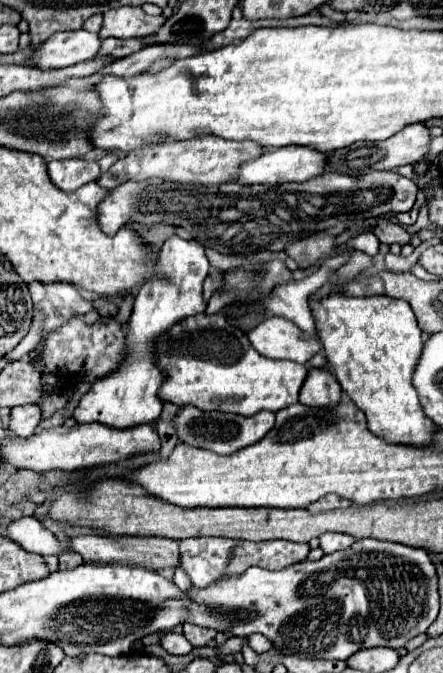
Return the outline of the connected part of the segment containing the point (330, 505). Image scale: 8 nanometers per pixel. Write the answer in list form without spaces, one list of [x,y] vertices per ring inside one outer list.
[[[327,494],[327,496],[319,498],[317,502],[313,502],[311,506],[307,506],[307,510],[309,510],[309,512],[313,512],[313,514],[317,514],[317,512],[323,512],[323,510],[349,508],[349,506],[351,506],[351,502],[349,502],[349,500],[345,500],[345,498],[337,496],[337,494]]]

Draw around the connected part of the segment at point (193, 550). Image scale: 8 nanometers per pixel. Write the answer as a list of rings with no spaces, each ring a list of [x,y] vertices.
[[[187,538],[181,542],[181,568],[189,574],[195,586],[207,586],[223,574],[241,574],[247,566],[291,566],[303,562],[309,554],[309,544],[289,540],[225,540],[225,538]]]

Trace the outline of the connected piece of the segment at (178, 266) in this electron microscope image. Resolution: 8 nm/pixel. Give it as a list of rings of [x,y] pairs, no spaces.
[[[177,234],[171,236],[159,254],[157,276],[159,282],[147,282],[141,286],[133,312],[129,318],[129,332],[125,336],[125,356],[121,364],[93,382],[91,390],[83,394],[79,400],[73,418],[77,422],[107,422],[107,426],[139,426],[151,424],[161,416],[163,402],[159,398],[159,390],[163,384],[163,370],[155,360],[155,344],[157,340],[177,322],[187,316],[195,316],[205,312],[203,302],[203,282],[209,276],[209,260],[205,256],[205,248],[197,240],[185,240]]]

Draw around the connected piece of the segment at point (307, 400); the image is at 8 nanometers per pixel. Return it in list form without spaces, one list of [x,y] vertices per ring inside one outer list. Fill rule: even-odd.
[[[309,370],[307,382],[303,384],[303,390],[299,394],[299,402],[305,406],[337,406],[341,402],[341,386],[335,380],[333,374],[323,374],[323,370]]]

